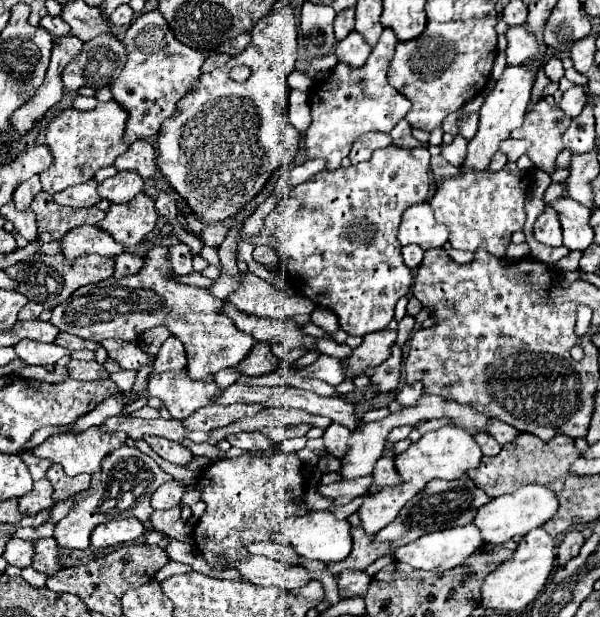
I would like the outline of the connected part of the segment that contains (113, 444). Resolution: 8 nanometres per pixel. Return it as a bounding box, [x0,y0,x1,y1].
[32,426,126,476]

